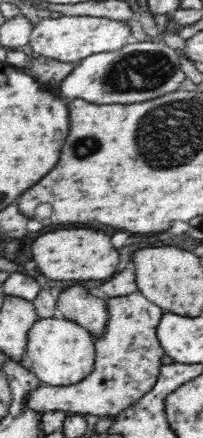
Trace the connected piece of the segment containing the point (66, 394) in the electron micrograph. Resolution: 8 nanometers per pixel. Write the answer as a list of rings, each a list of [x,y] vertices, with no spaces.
[[[139,290],[122,297],[107,297],[105,303],[109,314],[108,324],[104,327],[103,335],[94,338],[96,356],[93,369],[80,382],[71,385],[50,386],[42,384],[26,396],[26,408],[42,414],[48,411],[61,410],[68,414],[110,417],[130,408],[148,390],[152,390],[152,386],[158,380],[158,372],[160,372],[162,356],[164,356],[164,349],[156,334],[156,327],[159,326],[164,313],[163,310],[160,310],[158,305],[152,304],[152,301],[148,300]]]

